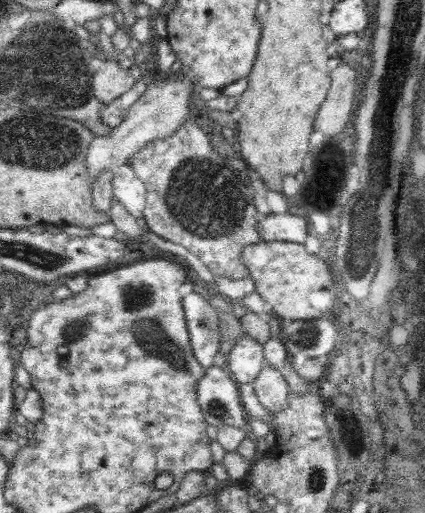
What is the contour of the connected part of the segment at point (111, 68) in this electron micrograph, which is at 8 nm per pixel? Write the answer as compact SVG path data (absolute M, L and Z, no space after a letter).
M107 59L100 70L94 73L92 92L104 106L117 101L136 84L129 66L119 66L115 60Z

